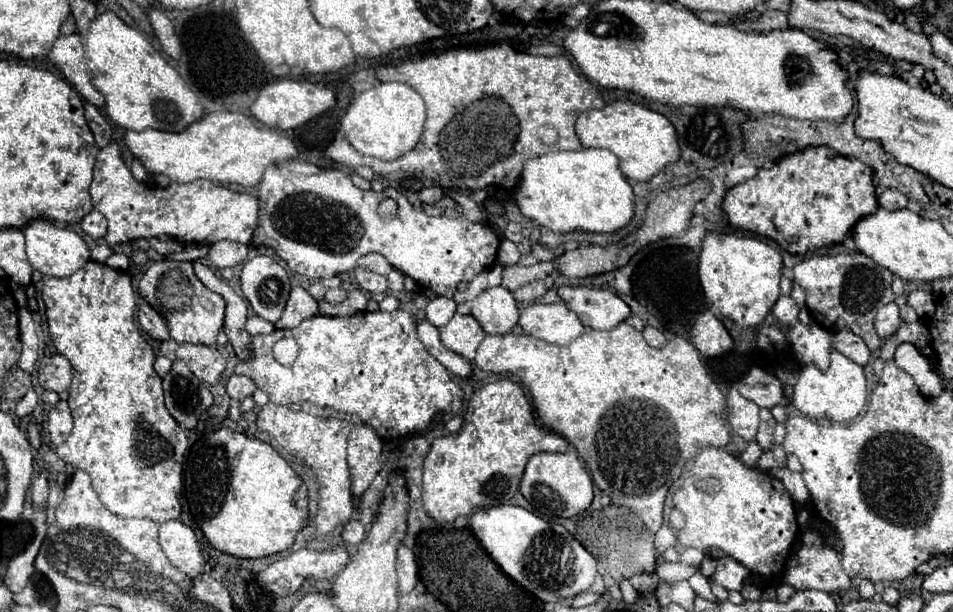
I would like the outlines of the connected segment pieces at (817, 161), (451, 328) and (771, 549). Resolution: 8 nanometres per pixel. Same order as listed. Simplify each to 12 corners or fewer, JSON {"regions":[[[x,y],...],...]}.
{"regions":[[[808,146],[726,192],[790,254],[878,210],[872,166]],[[454,314],[442,344],[474,360],[486,334],[474,316]],[[722,448],[672,484],[660,554],[710,550],[786,570],[798,533],[784,484]]]}

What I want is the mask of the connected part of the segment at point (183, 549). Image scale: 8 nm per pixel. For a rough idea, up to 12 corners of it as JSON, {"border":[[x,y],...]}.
{"border":[[180,520],[160,526],[160,546],[188,578],[204,572],[196,534]]}

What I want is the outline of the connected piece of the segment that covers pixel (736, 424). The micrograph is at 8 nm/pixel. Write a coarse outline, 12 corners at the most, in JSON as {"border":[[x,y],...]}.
{"border":[[728,392],[728,420],[746,442],[756,438],[758,406]]}

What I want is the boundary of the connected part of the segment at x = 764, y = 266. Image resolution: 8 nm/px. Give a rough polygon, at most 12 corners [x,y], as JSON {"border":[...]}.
{"border":[[706,232],[705,303],[762,324],[782,258],[760,238]]}

